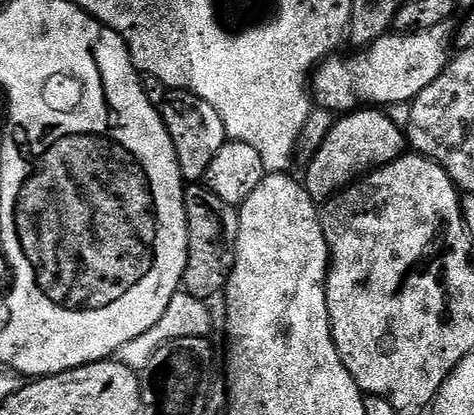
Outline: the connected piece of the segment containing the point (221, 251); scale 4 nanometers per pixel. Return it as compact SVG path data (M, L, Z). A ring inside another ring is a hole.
M192 182L185 187L184 209L188 227L188 257L182 288L194 294L194 298L212 302L215 296L217 299L223 293L236 261L240 213L200 182Z

